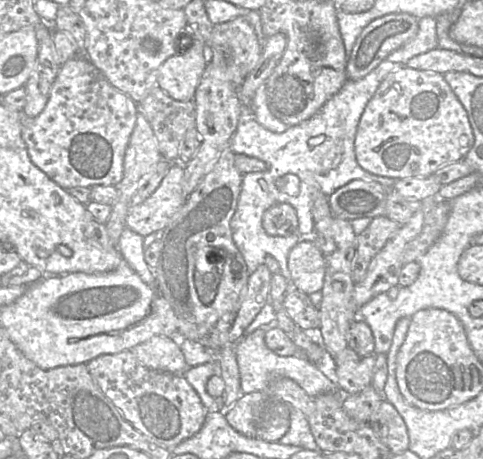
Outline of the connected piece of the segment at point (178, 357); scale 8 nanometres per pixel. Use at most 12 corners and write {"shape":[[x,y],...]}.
{"shape":[[154,336],[130,351],[152,370],[189,368],[171,337]]}

